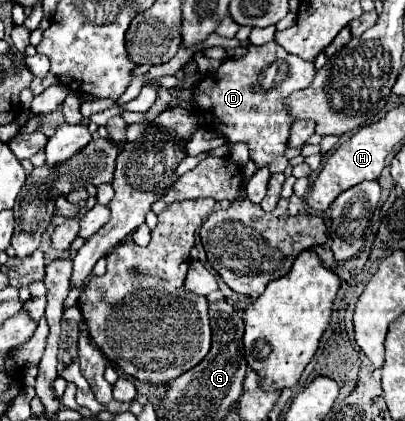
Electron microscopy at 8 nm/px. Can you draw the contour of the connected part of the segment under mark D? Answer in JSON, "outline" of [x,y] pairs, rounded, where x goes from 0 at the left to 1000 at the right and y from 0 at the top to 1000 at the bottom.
{"outline":[[[664,100],[654,109],[615,109],[610,133],[590,143],[565,138],[546,147],[546,157],[526,176],[501,181],[501,190],[477,214],[477,257],[486,257],[496,276],[516,290],[526,280],[526,304],[546,314],[565,337],[610,337],[620,380],[635,390],[635,399],[664,394],[669,409],[699,409],[714,394],[704,356],[709,356],[709,318],[723,295],[723,280],[709,271],[704,238],[714,233],[714,223],[753,214],[773,195],[773,181],[778,181],[778,157],[768,147],[748,147],[738,133],[704,124],[684,100]]]}

